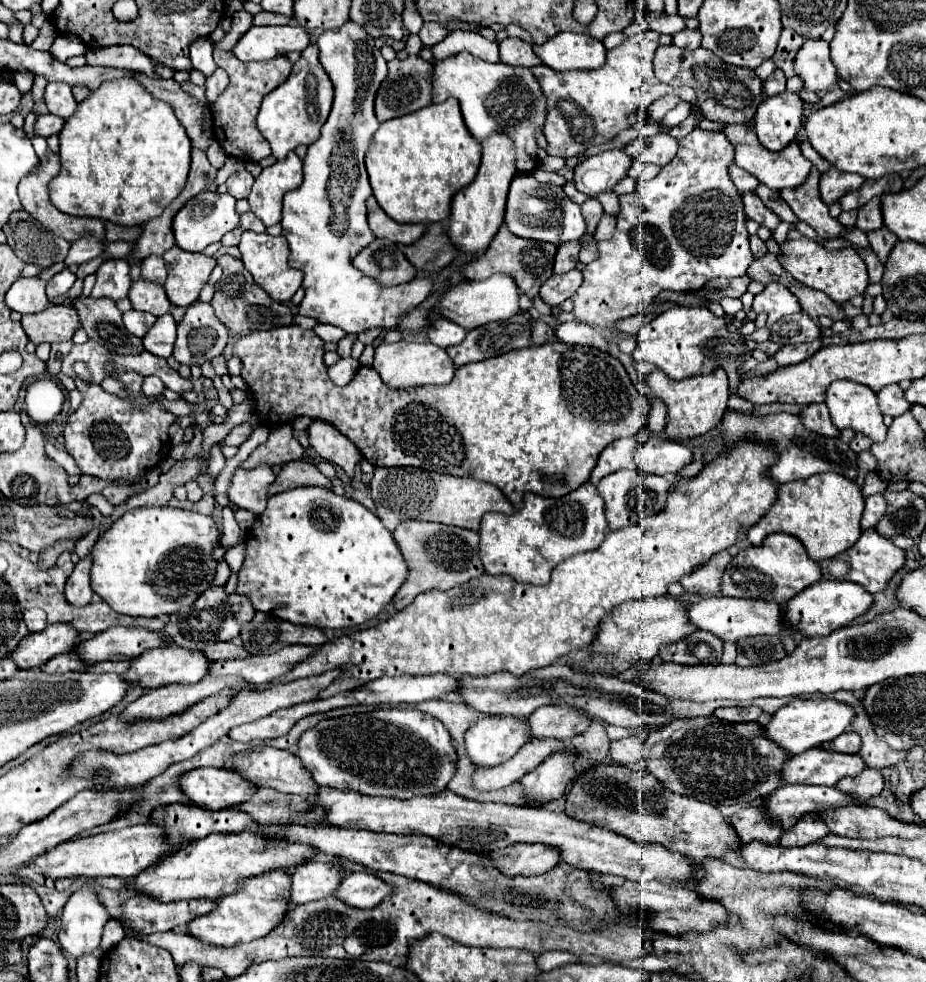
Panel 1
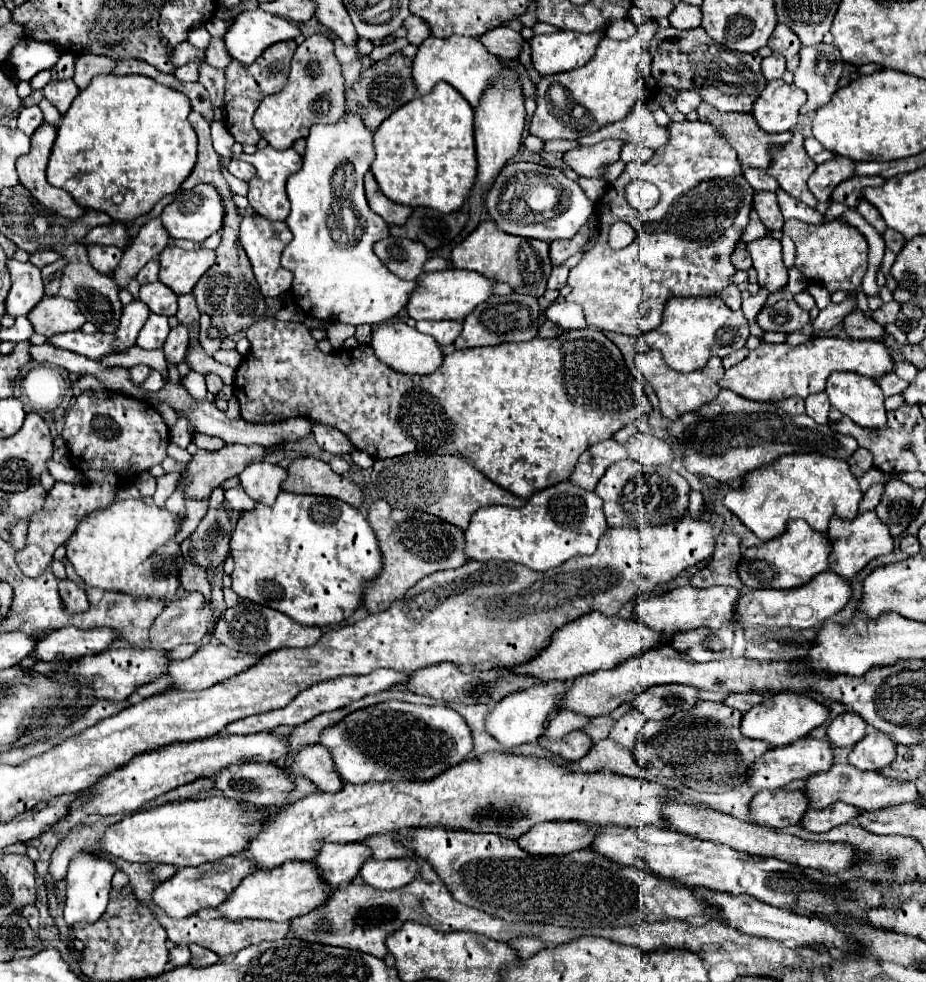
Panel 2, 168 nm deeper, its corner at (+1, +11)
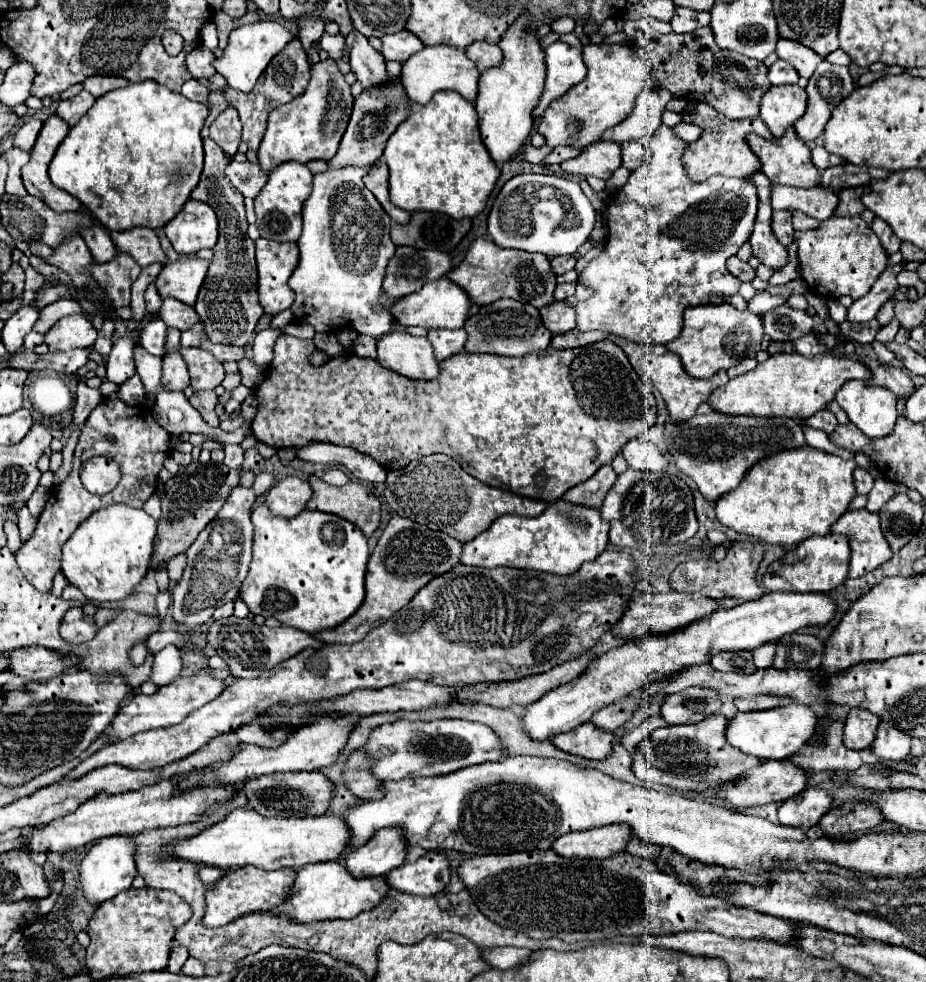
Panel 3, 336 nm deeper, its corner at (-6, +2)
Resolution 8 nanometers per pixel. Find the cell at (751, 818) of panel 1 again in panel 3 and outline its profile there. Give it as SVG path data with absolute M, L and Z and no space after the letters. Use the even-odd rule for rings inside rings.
M808 787L804 789L804 795L796 799L786 799L778 807L778 819L782 825L808 831L810 827L818 825L820 817L828 813L830 807L832 807L832 799L826 789Z

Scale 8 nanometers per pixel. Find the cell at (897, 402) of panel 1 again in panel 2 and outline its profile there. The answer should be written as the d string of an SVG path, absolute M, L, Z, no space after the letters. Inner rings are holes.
M889 372L889 374L881 376L881 378L877 378L877 384L881 386L881 390L883 390L883 394L885 394L885 396L901 394L901 392L909 386L909 384L907 384L905 380L901 380L895 372Z

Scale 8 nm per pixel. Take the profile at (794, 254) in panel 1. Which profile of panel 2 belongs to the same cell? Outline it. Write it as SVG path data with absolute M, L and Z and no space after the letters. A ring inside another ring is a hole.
M835 218L825 224L807 224L801 220L785 220L783 234L791 236L797 248L795 266L811 282L825 286L829 292L845 290L855 292L861 286L861 280L867 272L867 240L853 226L845 226L841 218Z

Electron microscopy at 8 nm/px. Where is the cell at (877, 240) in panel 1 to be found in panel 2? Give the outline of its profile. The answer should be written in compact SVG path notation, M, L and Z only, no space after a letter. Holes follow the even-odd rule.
M887 228L885 230L885 234L883 234L883 240L885 240L885 244L887 244L887 248L891 250L891 252L899 252L903 246L905 246L905 238L899 234L899 232L895 232L895 230L891 230L891 228Z

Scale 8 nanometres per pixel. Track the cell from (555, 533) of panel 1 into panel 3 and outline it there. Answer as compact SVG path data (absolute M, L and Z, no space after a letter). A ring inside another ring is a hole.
M558 499L538 517L502 515L484 533L464 545L462 563L478 567L538 569L552 575L572 575L582 563L596 559L608 545L610 525L598 509Z

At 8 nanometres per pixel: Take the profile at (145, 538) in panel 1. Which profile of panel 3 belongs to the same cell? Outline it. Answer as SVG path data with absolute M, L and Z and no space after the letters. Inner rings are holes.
M110 505L92 513L62 547L62 573L70 585L78 587L88 599L120 601L128 597L146 577L158 521L144 509Z

